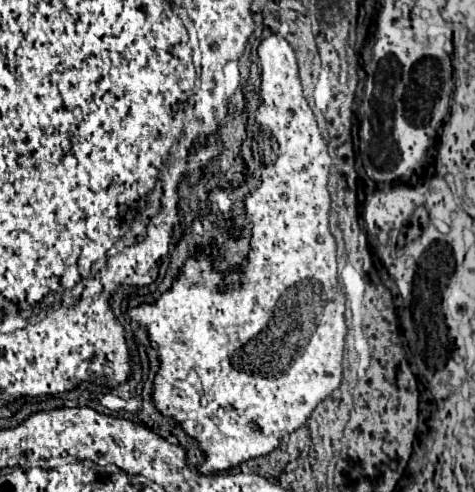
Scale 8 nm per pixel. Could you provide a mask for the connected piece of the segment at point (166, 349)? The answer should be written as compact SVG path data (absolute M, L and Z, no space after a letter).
M269 35L267 39L261 41L259 45L259 63L261 63L261 85L259 85L259 97L261 97L261 107L257 109L255 123L257 123L257 135L251 139L251 151L253 159L259 163L261 169L261 181L259 185L245 197L245 213L247 219L251 221L251 241L249 241L249 253L247 253L247 267L245 271L217 271L215 267L215 255L207 255L205 249L201 249L199 257L189 257L185 265L179 269L177 279L173 281L171 289L161 293L161 297L155 303L141 303L137 307L129 307L127 315L147 331L151 349L157 351L159 357L159 371L155 375L155 389L153 389L153 405L155 409L177 421L183 431L193 437L199 443L199 449L203 451L203 463L197 467L201 473L209 471L225 471L241 465L243 461L267 455L279 447L279 441L283 433L293 433L313 413L313 409L323 401L327 395L331 395L333 389L341 385L341 361L343 361L343 341L345 341L345 295L337 283L337 245L335 239L329 231L329 209L331 209L331 199L327 191L327 177L331 169L331 157L327 151L327 143L321 137L317 119L307 105L297 73L297 57L293 47L289 47L289 41L279 37L279 35Z

